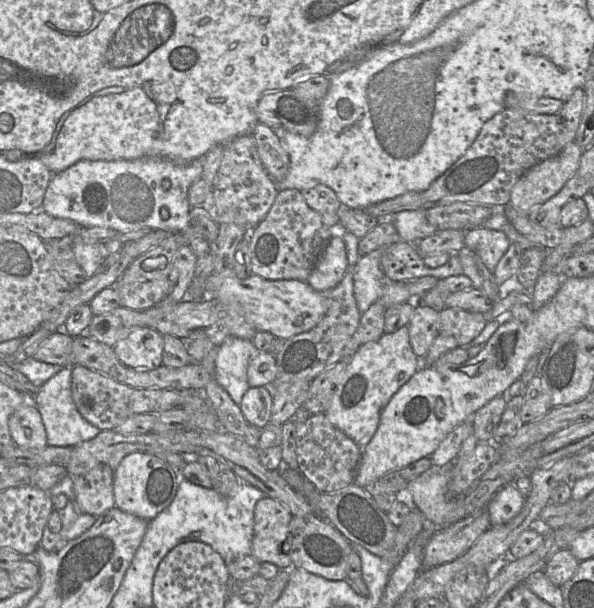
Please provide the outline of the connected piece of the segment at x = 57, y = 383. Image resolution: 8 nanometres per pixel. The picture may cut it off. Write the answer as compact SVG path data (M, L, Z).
M63 367L42 386L37 388L33 403L38 408L45 426L49 446L75 447L88 441L101 431L79 413L71 394L71 368Z

